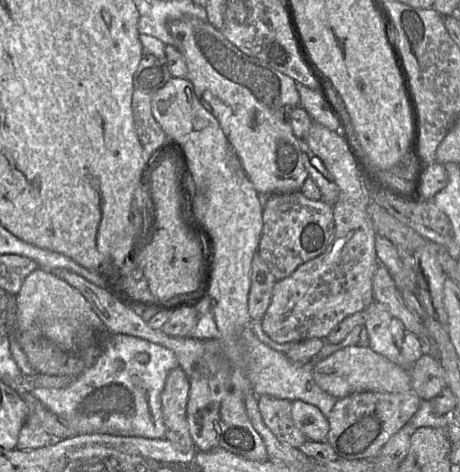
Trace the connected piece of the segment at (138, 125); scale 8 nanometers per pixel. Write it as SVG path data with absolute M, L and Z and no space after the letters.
M151 54L143 55L133 75L132 112L134 128L146 155L166 140L166 134L152 114L152 98L172 78L167 61L163 63Z

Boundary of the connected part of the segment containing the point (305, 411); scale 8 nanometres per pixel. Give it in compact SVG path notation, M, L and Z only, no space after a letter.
M300 400L291 401L291 416L295 426L310 441L326 441L328 418L314 405Z

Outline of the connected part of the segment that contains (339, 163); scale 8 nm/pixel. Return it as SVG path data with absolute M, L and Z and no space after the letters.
M313 122L306 142L315 155L322 160L339 188L338 198L332 206L335 228L322 254L298 266L292 274L274 284L271 302L261 319L261 324L263 331L279 344L311 338L324 339L341 320L355 312L363 311L374 300L372 281L378 259L375 251L376 233L367 213L367 205L371 200L368 186L363 181L340 130L331 131Z

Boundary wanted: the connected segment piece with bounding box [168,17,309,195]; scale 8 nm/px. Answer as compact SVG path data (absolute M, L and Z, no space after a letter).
M183 17L169 22L168 30L174 39L174 46L185 59L186 79L193 84L203 106L218 120L255 190L260 195L299 191L309 174L303 162L299 139L290 123L291 112L300 107L296 82L266 62L244 54L208 21Z

